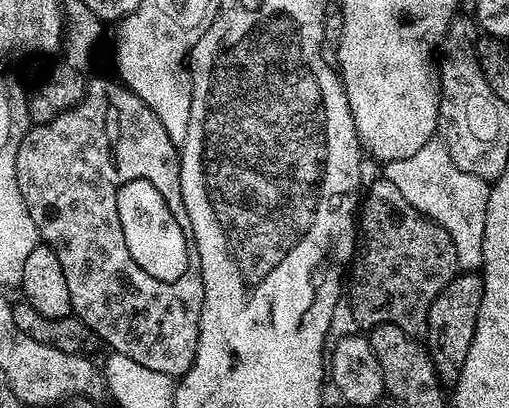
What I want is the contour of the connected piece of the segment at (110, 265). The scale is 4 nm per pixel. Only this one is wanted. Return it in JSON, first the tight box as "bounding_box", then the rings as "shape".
{"bounding_box":[16,78,204,376],"shape":[[[96,78],[87,83],[84,99],[80,101],[74,108],[70,108],[66,112],[62,112],[62,116],[58,116],[54,120],[50,120],[41,126],[33,125],[28,131],[28,135],[22,140],[22,144],[18,148],[18,156],[16,157],[16,175],[18,176],[18,192],[22,192],[22,200],[26,204],[26,212],[30,212],[30,220],[34,220],[34,228],[38,235],[39,241],[45,246],[49,246],[54,254],[58,256],[58,261],[62,266],[62,273],[66,276],[66,285],[70,292],[70,304],[72,305],[71,313],[80,321],[88,325],[89,331],[93,335],[96,334],[109,347],[109,351],[121,354],[122,356],[130,356],[130,360],[138,360],[138,364],[142,364],[142,368],[150,368],[154,372],[162,372],[169,376],[183,376],[185,372],[194,364],[194,356],[196,355],[196,345],[198,344],[198,336],[200,335],[200,317],[202,316],[202,304],[204,303],[204,289],[202,288],[202,268],[200,261],[188,262],[184,264],[184,270],[180,274],[180,278],[174,280],[166,280],[166,278],[158,278],[152,274],[152,278],[148,276],[148,270],[136,260],[136,256],[132,254],[130,246],[128,246],[128,238],[124,232],[122,224],[122,211],[118,206],[120,200],[120,188],[126,186],[130,182],[138,180],[138,182],[146,182],[148,186],[152,186],[156,192],[160,192],[162,188],[170,188],[174,184],[180,184],[180,176],[160,176],[160,174],[180,174],[180,172],[158,172],[154,168],[150,168],[150,174],[143,174],[140,178],[140,168],[138,164],[132,160],[132,166],[126,162],[126,172],[120,172],[120,176],[116,176],[110,158],[108,158],[108,138],[106,138],[106,126],[104,120],[108,120],[110,110],[120,110],[120,114],[134,118],[140,124],[140,132],[144,134],[144,140],[164,140],[166,136],[166,128],[162,128],[162,120],[158,120],[158,116],[154,116],[154,112],[144,103],[141,98],[128,89],[127,86],[119,81],[111,82],[108,78]]]}

